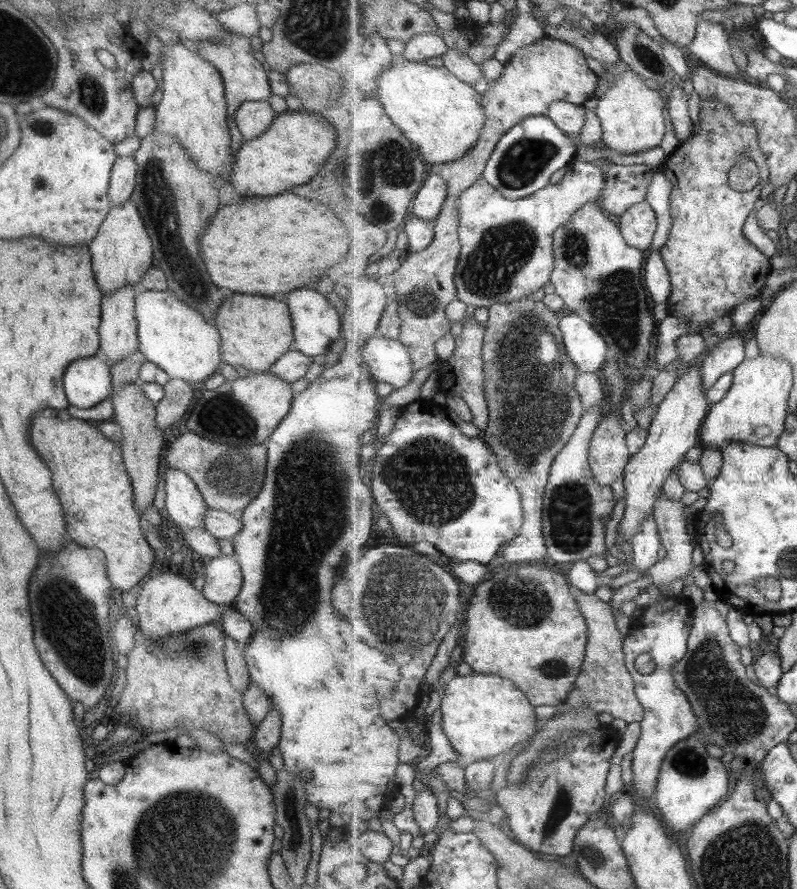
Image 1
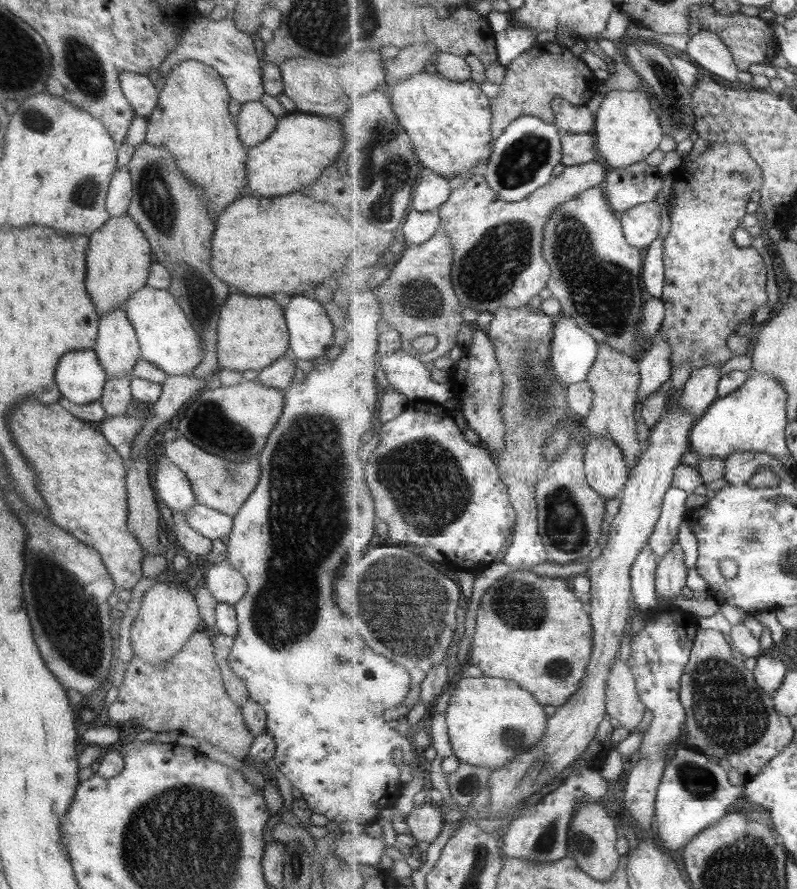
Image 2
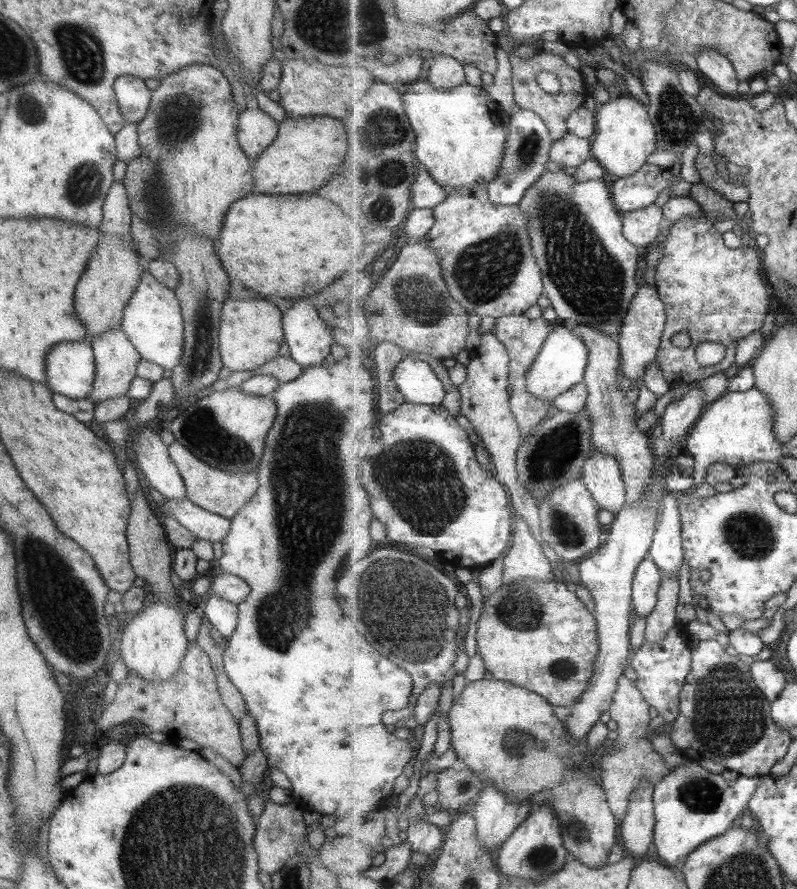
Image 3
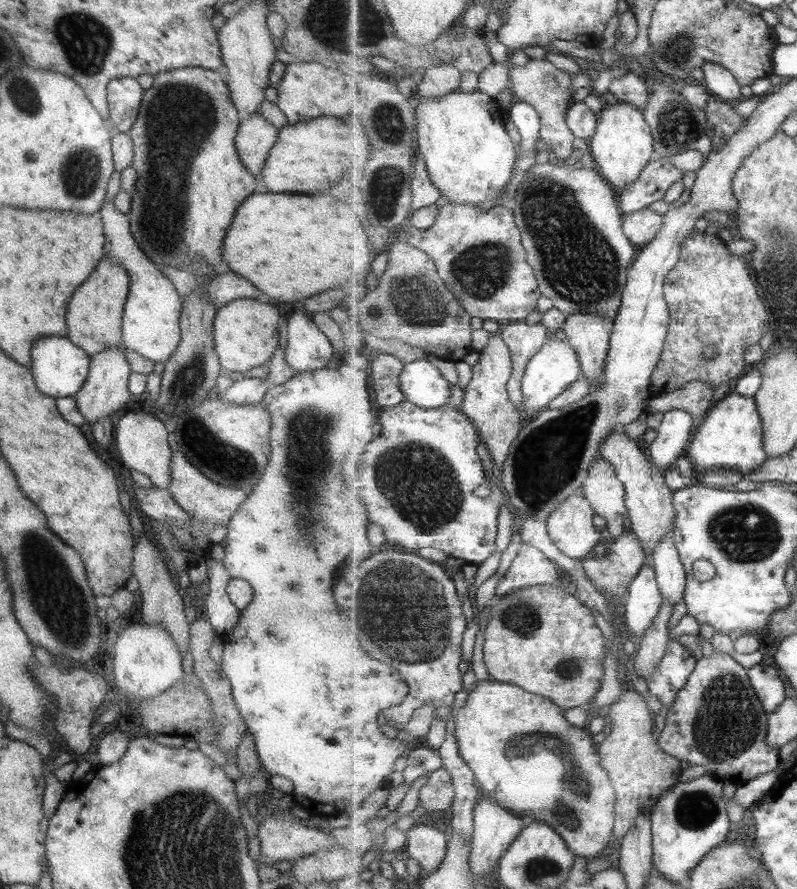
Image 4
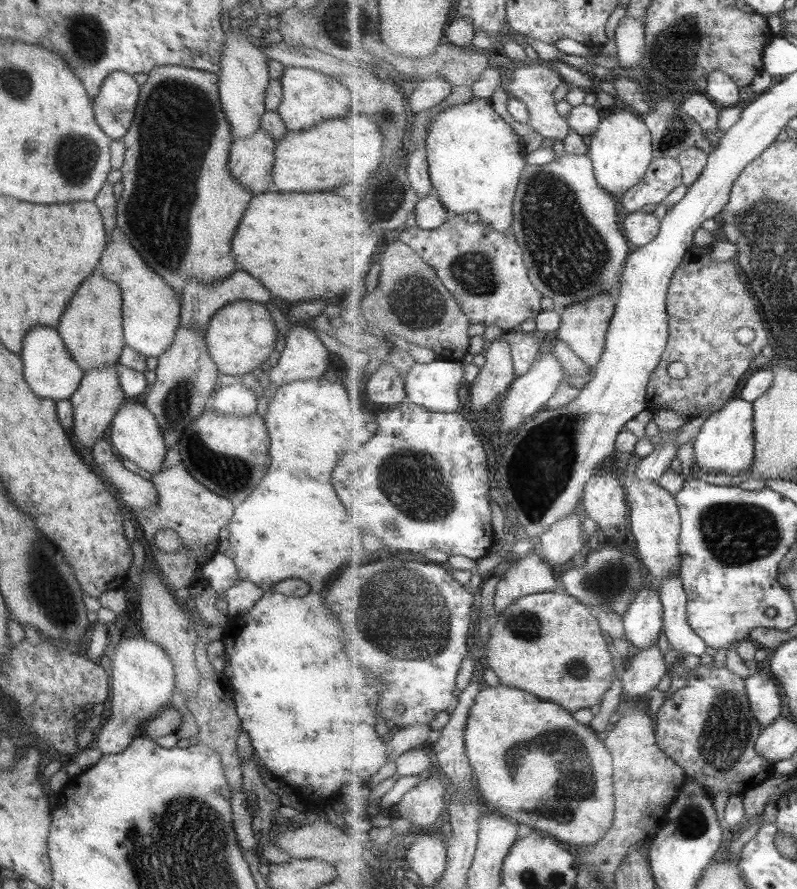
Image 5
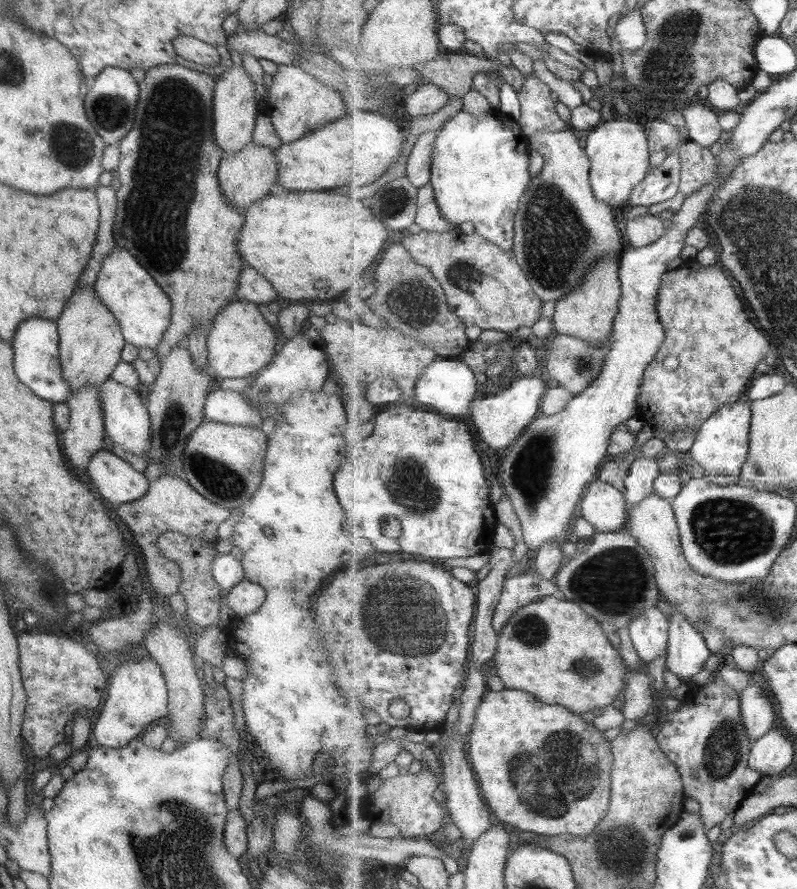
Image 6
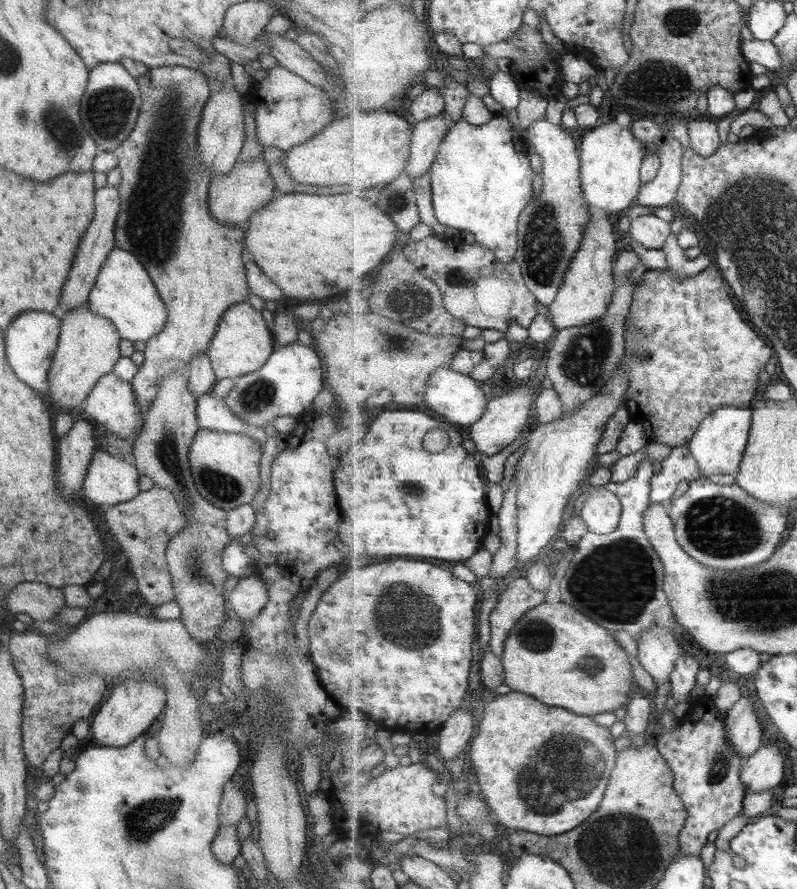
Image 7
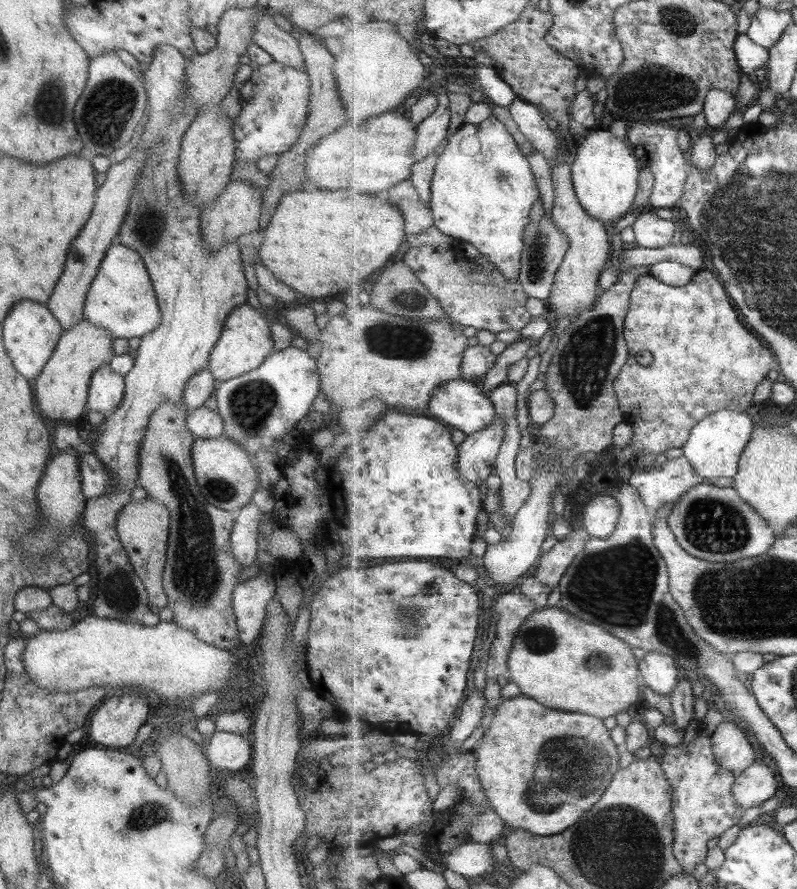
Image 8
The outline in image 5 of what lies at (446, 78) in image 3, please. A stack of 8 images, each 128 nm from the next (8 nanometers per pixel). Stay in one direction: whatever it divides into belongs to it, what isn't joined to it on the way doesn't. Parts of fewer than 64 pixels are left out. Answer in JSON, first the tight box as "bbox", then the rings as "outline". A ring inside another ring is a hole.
{"bbox":[407,75,453,114],"outline":[[[431,75],[422,82],[416,83],[413,93],[407,97],[409,111],[412,114],[428,112],[434,106],[443,103],[453,89],[452,84],[443,77]]]}

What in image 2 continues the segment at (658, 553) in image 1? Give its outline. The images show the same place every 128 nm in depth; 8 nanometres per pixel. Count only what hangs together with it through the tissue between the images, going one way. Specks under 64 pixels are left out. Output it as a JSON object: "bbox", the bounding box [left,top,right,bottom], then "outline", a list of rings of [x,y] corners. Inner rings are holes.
{"bbox":[632,544,659,613],"outline":[[[648,544],[632,568],[632,594],[636,610],[649,613],[659,607],[656,580],[659,558]]]}

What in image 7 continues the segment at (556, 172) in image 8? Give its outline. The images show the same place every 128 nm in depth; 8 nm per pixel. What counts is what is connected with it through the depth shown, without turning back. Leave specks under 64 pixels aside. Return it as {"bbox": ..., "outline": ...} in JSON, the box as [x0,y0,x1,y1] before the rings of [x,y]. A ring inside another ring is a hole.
{"bbox":[547,208,620,331],"outline":[[[591,208],[580,250],[576,252],[553,304],[547,307],[557,331],[598,323],[612,303],[613,293],[619,285],[615,279],[614,264],[620,251],[617,250],[617,236],[613,236],[613,224],[607,220],[607,216],[607,212]]]}

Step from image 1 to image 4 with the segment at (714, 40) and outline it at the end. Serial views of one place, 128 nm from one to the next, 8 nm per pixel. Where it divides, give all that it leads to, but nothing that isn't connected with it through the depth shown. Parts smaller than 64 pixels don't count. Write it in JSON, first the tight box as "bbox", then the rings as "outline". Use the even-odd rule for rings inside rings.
{"bbox":[703,62,743,103],"outline":[[[716,62],[705,63],[703,72],[704,82],[710,96],[732,103],[737,103],[743,99],[739,81],[723,64],[717,64]]]}

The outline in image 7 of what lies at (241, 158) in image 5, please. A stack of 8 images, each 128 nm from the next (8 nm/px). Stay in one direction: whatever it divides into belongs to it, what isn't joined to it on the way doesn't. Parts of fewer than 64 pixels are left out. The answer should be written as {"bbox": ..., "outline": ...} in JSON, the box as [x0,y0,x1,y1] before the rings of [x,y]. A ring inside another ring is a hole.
{"bbox":[207,153,273,228],"outline":[[[262,153],[252,161],[234,164],[225,176],[211,176],[207,191],[207,208],[212,218],[221,224],[246,228],[250,216],[261,210],[272,198],[273,182],[267,171],[267,162],[263,161]]]}

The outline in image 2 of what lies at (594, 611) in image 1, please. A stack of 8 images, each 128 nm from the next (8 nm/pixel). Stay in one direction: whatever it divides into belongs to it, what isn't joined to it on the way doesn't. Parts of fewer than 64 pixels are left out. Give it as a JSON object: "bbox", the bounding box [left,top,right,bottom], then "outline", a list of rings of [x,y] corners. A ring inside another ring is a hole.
{"bbox":[607,659,647,733],"outline":[[[617,659],[612,668],[607,691],[608,714],[629,733],[636,732],[647,712],[636,687],[636,678],[627,662]]]}

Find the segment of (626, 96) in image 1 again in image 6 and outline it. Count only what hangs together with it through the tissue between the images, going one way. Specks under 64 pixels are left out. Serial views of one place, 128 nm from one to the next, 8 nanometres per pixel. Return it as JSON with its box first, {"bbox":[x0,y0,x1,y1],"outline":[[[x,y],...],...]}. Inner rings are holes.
{"bbox":[585,116,650,206],"outline":[[[623,116],[607,121],[587,135],[585,151],[592,160],[592,189],[597,200],[609,206],[624,205],[632,197],[635,187],[639,186],[650,171],[648,127],[639,118]]]}

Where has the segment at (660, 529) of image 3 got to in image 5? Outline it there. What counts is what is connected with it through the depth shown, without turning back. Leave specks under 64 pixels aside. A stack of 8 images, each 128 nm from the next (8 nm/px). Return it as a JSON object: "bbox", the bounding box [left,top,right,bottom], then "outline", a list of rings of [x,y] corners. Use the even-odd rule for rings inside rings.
{"bbox":[659,576,708,658],"outline":[[[680,576],[662,578],[659,595],[665,607],[664,634],[678,658],[703,656],[708,644],[687,620],[689,597]]]}

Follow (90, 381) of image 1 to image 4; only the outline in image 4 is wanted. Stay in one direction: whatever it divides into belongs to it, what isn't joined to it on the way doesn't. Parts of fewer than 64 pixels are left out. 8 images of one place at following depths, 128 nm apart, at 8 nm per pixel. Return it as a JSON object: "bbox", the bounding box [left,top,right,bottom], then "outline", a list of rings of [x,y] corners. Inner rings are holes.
{"bbox":[28,336,90,400],"outline":[[[43,336],[31,344],[31,365],[28,370],[33,375],[35,388],[54,400],[74,396],[89,372],[90,358],[81,348],[73,345],[66,337]]]}

